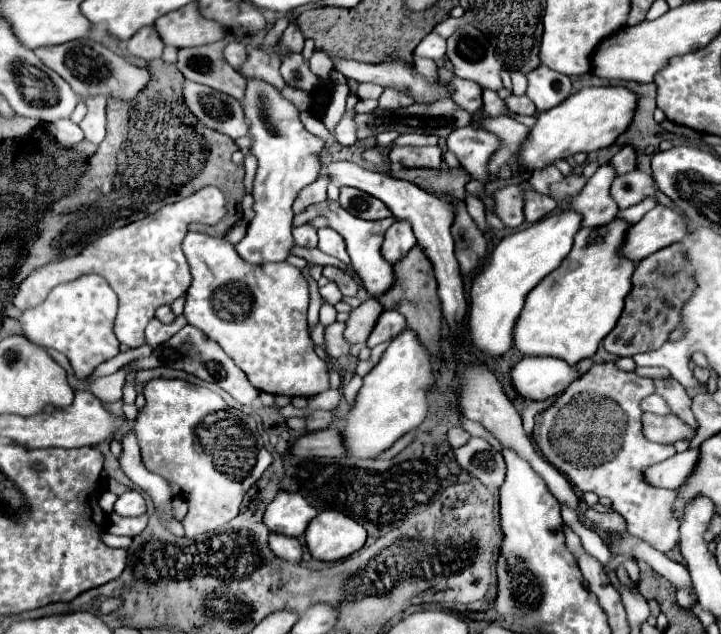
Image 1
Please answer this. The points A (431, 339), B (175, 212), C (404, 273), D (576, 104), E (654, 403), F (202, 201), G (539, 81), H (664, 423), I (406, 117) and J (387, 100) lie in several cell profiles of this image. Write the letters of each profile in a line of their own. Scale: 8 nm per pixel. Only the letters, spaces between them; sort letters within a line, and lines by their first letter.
A C
B F
D
E
G
H
I
J

